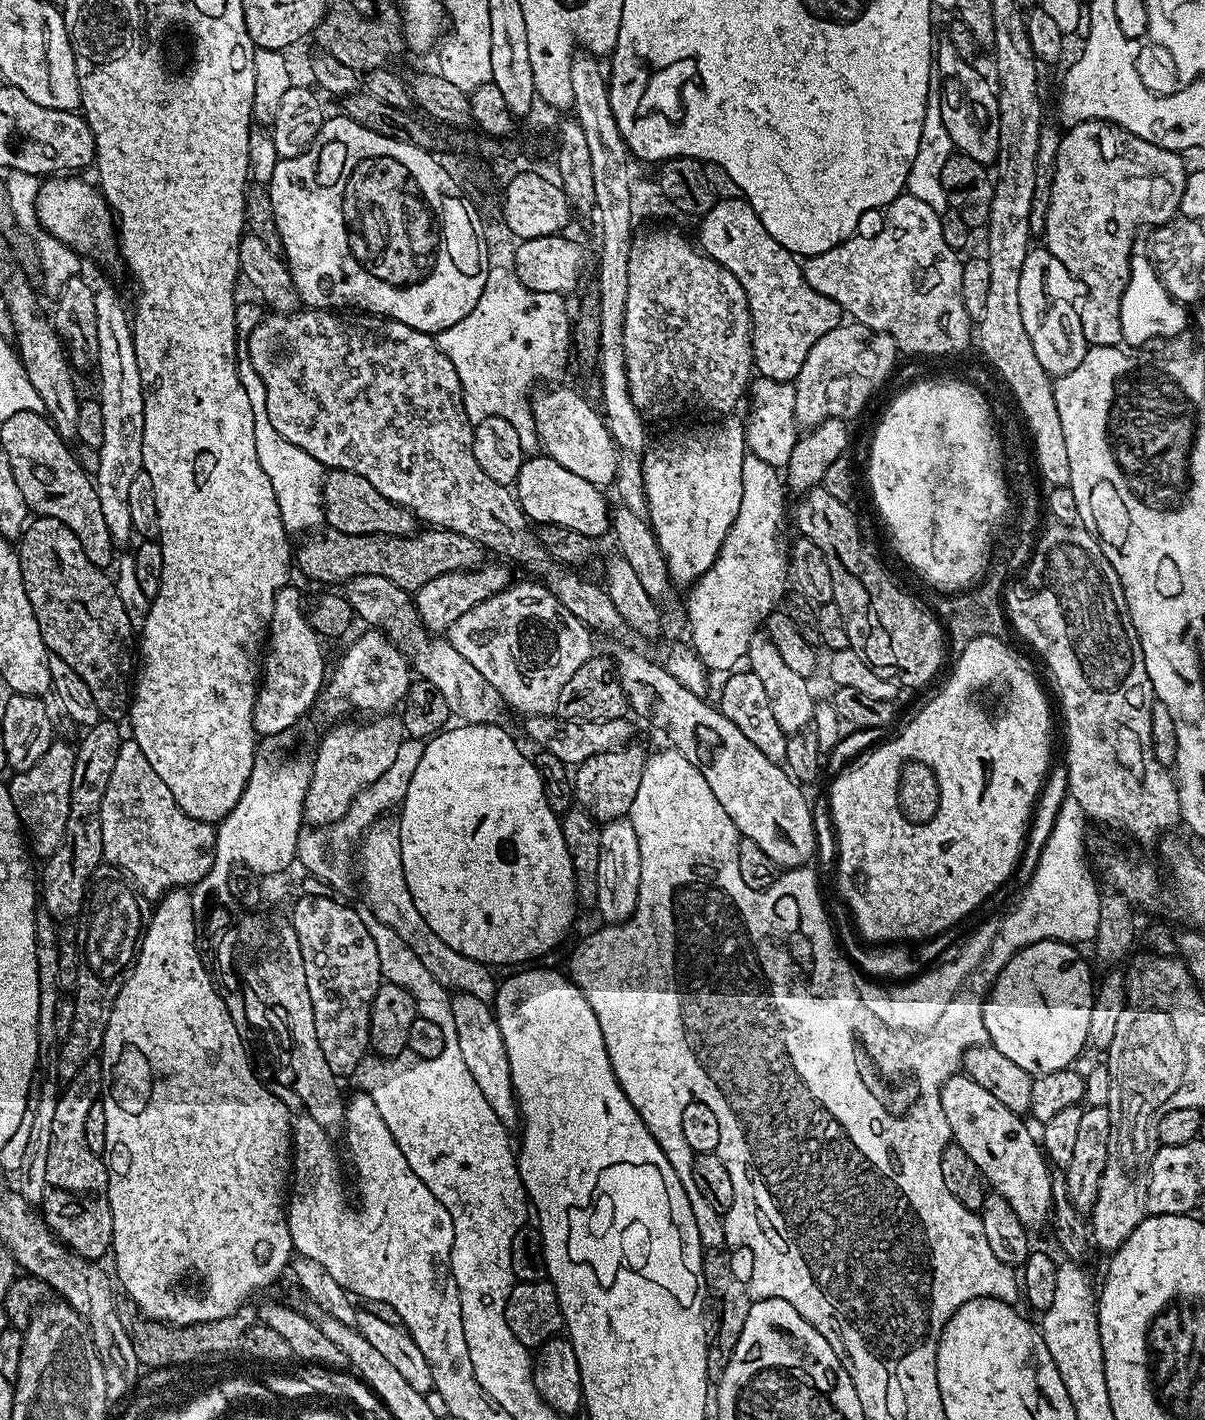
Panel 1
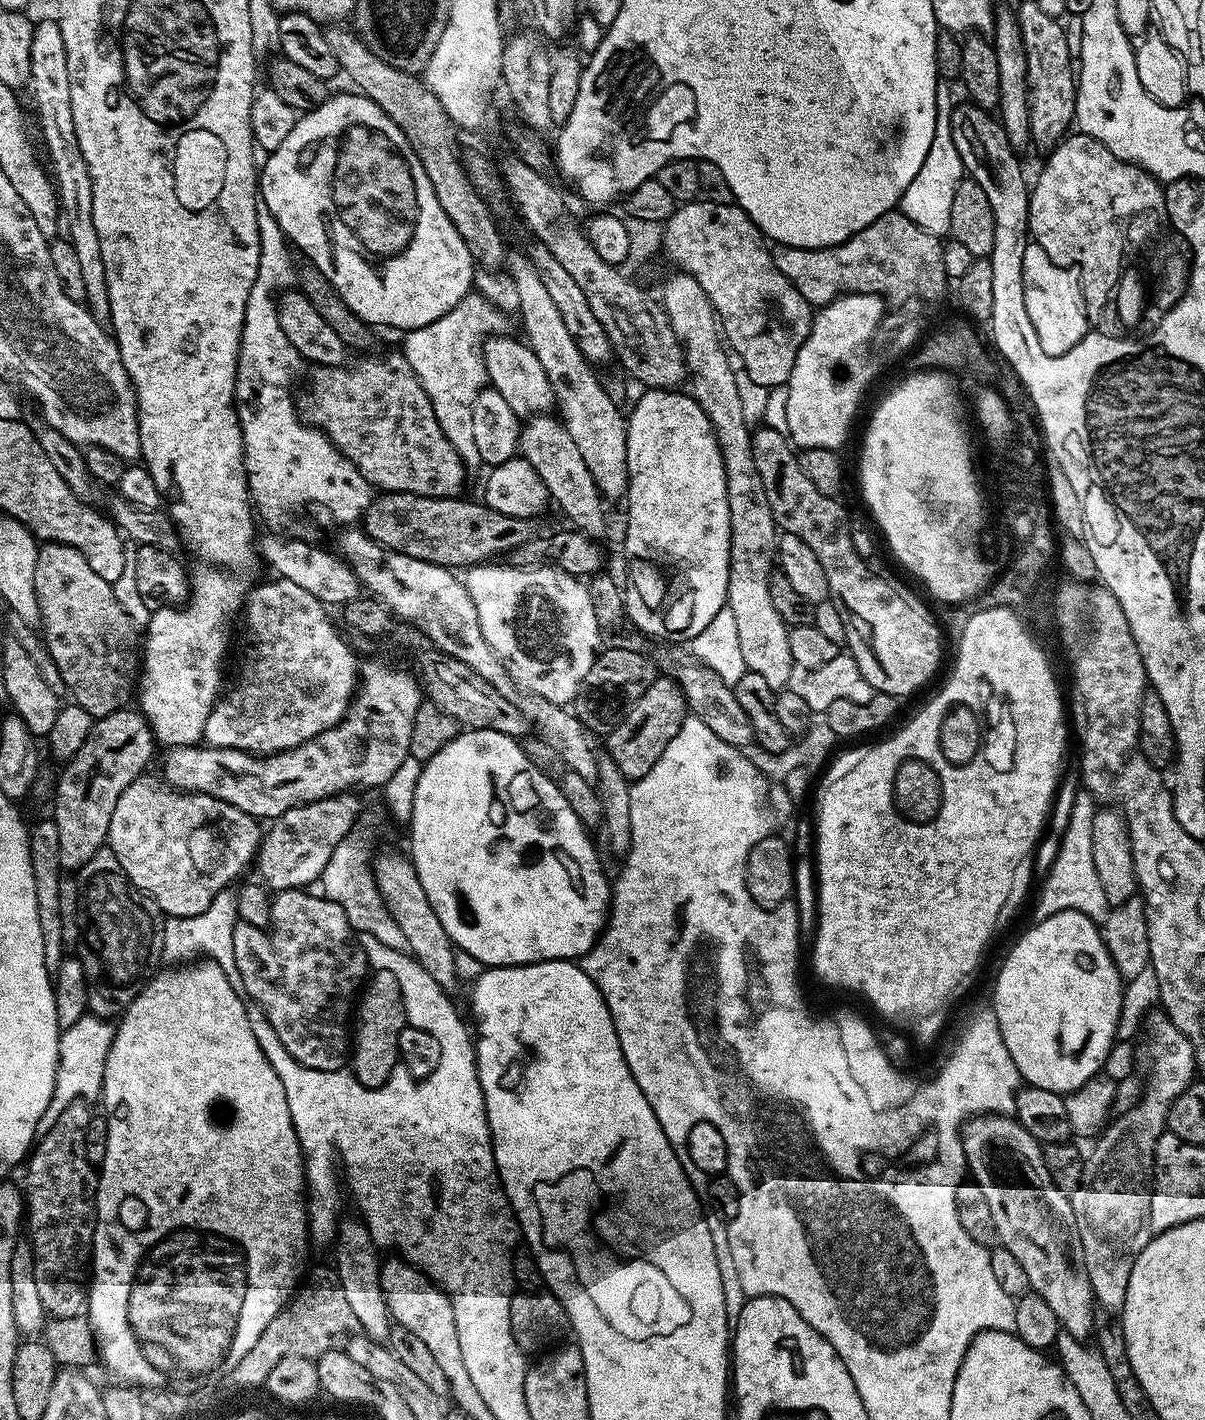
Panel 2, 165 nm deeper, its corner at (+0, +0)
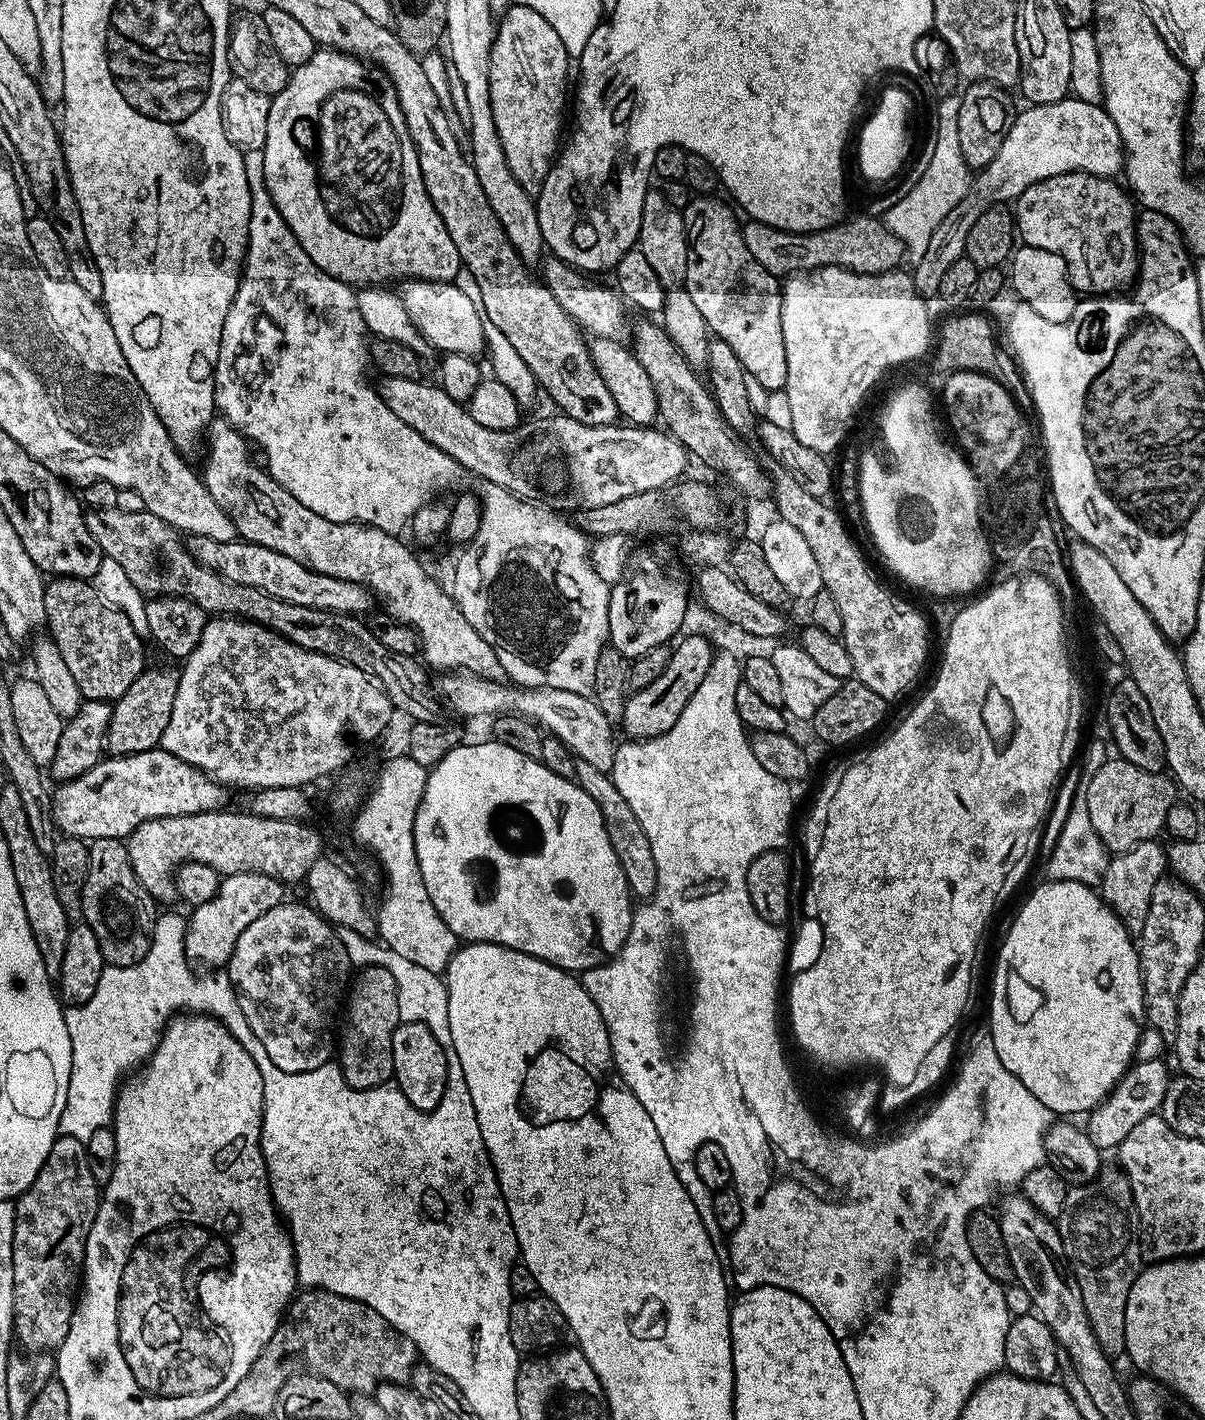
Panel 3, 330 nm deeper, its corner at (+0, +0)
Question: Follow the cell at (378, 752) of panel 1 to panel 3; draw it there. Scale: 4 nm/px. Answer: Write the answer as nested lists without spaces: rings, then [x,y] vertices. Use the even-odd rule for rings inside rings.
[[[239,872],[233,876],[224,876],[220,881],[220,888],[217,890],[216,896],[210,898],[208,902],[193,907],[190,912],[192,916],[187,917],[188,929],[184,939],[184,949],[189,961],[196,966],[205,964],[204,968],[208,970],[216,970],[227,965],[238,938],[242,938],[242,930],[246,930],[246,926],[250,926],[250,922],[262,918],[262,914],[266,914],[266,910],[274,910],[274,906],[285,903],[284,891],[286,888],[281,881],[262,872]]]

